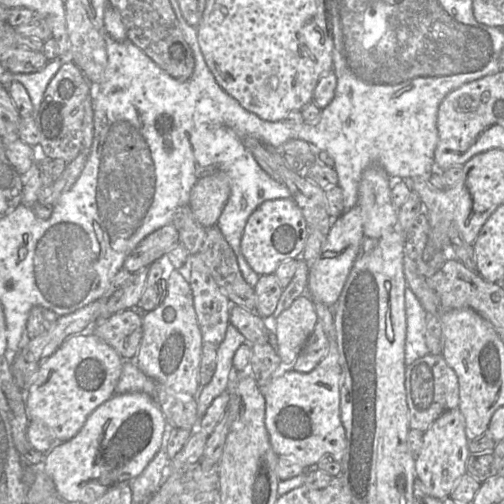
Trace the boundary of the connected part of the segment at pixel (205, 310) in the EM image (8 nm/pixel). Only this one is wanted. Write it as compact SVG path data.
M189 255L189 285L202 340L217 348L223 341L229 323L230 308L235 305L220 290L210 270L199 256Z

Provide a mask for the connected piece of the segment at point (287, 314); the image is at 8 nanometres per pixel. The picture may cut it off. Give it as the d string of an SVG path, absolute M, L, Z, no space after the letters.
M308 294L299 296L274 321L277 353L285 366L292 366L318 323L314 301Z

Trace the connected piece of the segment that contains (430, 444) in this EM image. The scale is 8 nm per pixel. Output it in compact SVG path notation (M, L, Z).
M458 408L444 412L432 425L423 433L423 444L416 455L415 469L417 478L424 486L424 492L434 498L449 497L458 480L466 473L466 461L470 454L465 433L465 418Z

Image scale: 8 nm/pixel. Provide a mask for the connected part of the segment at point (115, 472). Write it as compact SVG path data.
M114 394L97 407L70 440L44 453L42 470L52 478L56 495L68 503L90 503L120 483L138 477L161 448L168 423L158 403L148 394Z

